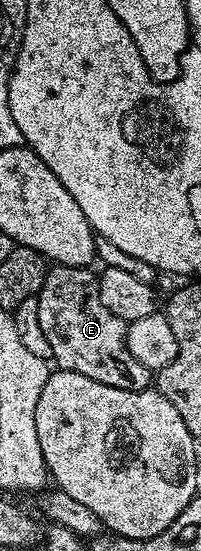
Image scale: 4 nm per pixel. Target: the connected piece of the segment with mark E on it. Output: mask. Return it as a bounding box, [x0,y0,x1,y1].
[37,264,150,390]

